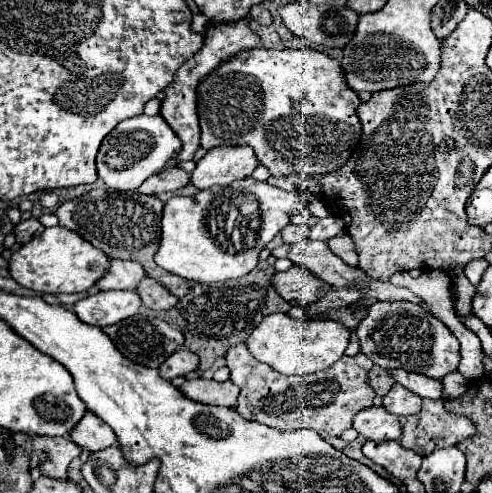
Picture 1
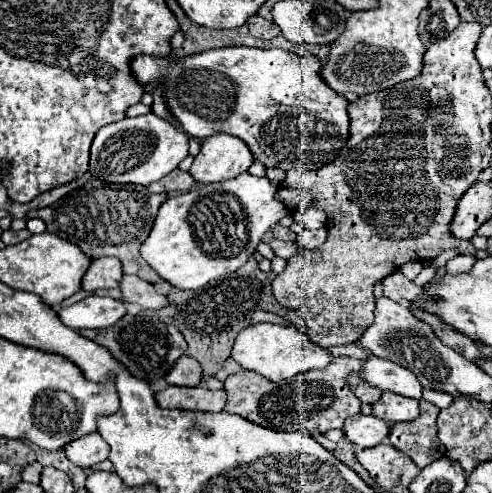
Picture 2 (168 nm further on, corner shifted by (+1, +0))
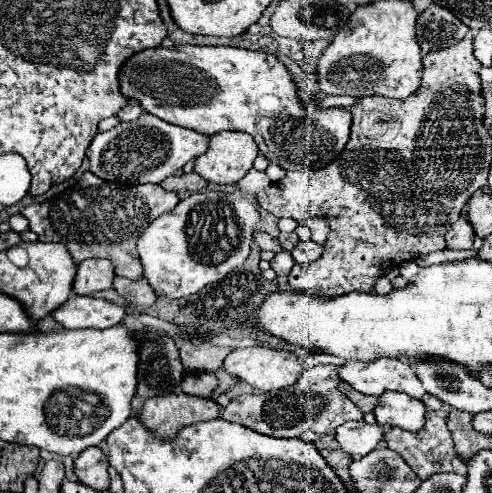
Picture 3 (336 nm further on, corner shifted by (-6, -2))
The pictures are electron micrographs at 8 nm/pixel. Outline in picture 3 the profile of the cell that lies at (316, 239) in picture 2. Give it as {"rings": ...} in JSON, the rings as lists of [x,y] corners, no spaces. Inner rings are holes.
{"rings":[[[308,240],[308,242],[298,242],[296,248],[290,252],[296,264],[310,264],[314,260],[320,258],[322,254],[322,246],[318,246],[316,242]]]}

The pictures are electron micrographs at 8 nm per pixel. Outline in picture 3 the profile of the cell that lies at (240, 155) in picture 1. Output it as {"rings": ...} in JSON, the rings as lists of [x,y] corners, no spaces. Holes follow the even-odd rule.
{"rings":[[[220,132],[210,136],[210,148],[196,158],[194,172],[214,184],[234,184],[258,156],[254,138],[246,132]]]}

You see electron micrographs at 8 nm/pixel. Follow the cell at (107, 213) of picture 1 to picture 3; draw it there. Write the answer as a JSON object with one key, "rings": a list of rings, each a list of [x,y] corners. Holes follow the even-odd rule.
{"rings":[[[84,172],[72,188],[58,196],[42,204],[24,206],[22,216],[28,218],[30,230],[38,234],[40,242],[64,244],[76,264],[86,258],[106,258],[114,264],[116,276],[138,280],[142,278],[142,266],[136,252],[136,240],[154,218],[172,210],[176,204],[176,192],[164,190],[160,184],[122,186],[100,180],[92,172]]]}

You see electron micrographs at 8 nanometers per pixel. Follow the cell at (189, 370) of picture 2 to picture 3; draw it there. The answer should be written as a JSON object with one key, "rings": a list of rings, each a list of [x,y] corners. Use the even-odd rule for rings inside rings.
{"rings":[[[190,372],[182,380],[182,392],[200,398],[210,398],[216,386],[218,386],[218,378],[210,372]]]}

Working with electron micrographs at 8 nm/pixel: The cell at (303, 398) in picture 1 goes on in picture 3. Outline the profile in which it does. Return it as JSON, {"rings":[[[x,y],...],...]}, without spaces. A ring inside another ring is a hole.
{"rings":[[[318,364],[308,368],[292,388],[260,396],[238,396],[222,410],[222,418],[274,438],[298,438],[306,430],[330,434],[348,420],[362,420],[362,412],[338,392],[338,382],[338,366]]]}

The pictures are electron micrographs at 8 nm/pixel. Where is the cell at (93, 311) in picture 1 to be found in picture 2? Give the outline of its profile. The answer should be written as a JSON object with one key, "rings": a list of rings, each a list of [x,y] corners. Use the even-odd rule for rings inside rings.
{"rings":[[[87,296],[81,302],[61,308],[59,318],[65,326],[73,330],[85,328],[109,328],[127,312],[127,304],[115,298],[101,298],[101,296]]]}

